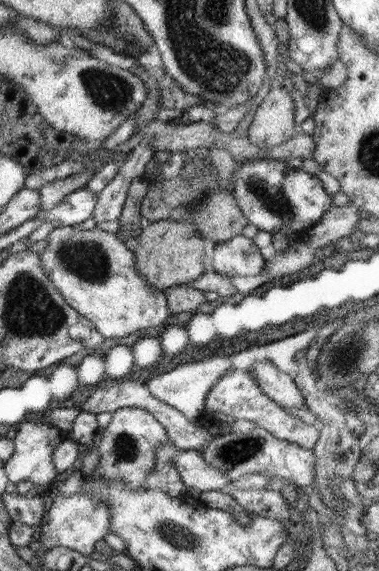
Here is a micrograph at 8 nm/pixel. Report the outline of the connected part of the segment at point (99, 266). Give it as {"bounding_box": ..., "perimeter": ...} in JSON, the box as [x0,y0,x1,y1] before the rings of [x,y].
{"bounding_box":[38,225,172,338],"perimeter":[[[82,225],[58,227],[48,234],[46,248],[38,252],[40,265],[56,291],[62,294],[66,303],[82,316],[94,323],[97,331],[106,338],[124,338],[148,330],[166,326],[172,314],[164,293],[152,289],[136,270],[136,258],[132,247],[125,244],[118,234],[104,232],[98,228],[84,230]]]}

